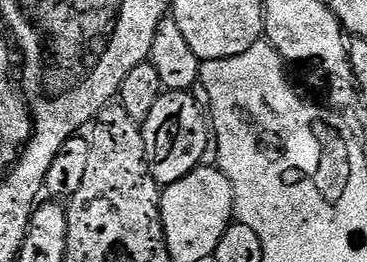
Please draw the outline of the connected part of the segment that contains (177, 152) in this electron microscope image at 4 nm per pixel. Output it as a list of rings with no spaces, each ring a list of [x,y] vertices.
[[[190,92],[163,93],[143,121],[143,136],[147,155],[151,160],[151,172],[166,184],[174,184],[199,167],[208,146],[212,144],[212,128],[209,117]]]

